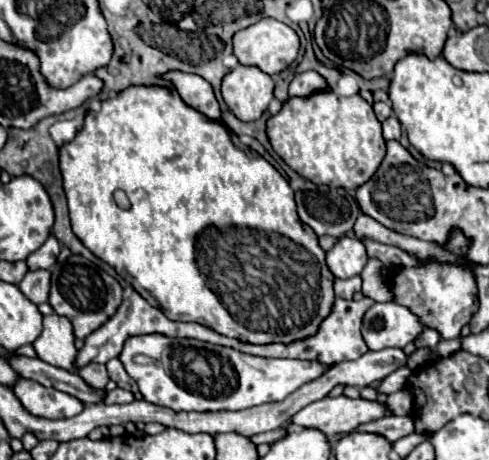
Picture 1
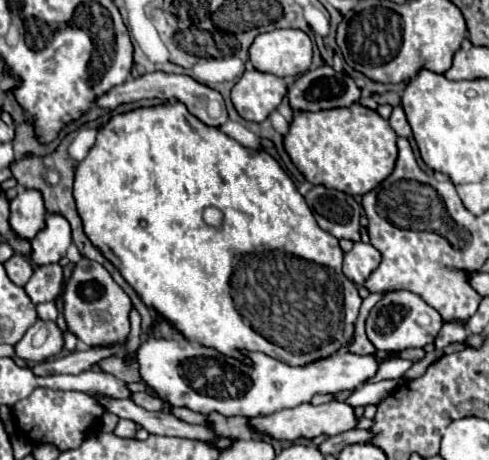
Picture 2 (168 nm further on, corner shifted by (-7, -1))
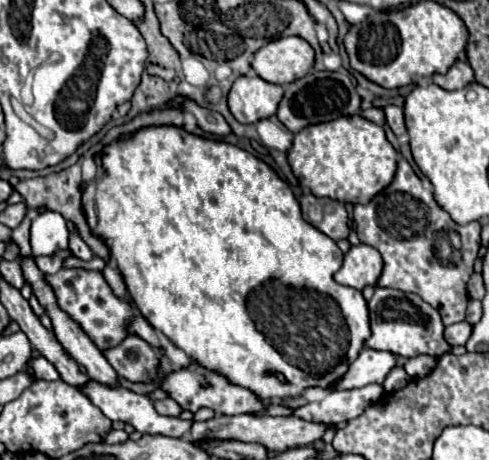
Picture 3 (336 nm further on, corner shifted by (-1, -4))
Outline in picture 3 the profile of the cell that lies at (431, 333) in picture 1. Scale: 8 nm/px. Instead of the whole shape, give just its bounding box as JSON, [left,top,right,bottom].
[445,321,473,345]

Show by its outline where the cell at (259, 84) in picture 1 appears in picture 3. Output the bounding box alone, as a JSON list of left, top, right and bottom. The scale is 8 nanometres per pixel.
[229,77,283,123]

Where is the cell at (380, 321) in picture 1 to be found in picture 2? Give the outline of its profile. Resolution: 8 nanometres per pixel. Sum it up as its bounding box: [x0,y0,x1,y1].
[367,290,443,352]

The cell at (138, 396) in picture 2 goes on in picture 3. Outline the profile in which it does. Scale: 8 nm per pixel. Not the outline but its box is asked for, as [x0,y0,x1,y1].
[155,397,181,415]

